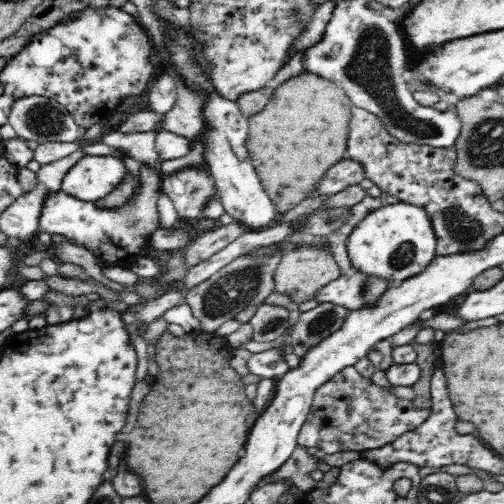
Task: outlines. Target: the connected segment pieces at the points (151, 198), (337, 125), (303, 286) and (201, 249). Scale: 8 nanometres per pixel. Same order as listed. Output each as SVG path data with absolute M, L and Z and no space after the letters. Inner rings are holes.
M140 161L139 177L137 178L135 191L124 204L114 208L98 207L94 201L80 200L78 197L70 196L70 194L64 192L61 188L46 193L41 202L38 233L49 233L57 240L63 236L70 245L74 247L83 246L90 254L94 255L94 258L99 263L107 264L107 266L120 266L120 268L130 270L138 260L148 258L150 248L153 248L152 244L150 244L152 235L163 229L160 221L160 211L156 207L159 191L161 190L161 179L162 176L156 172L154 166Z
M304 70L296 76L292 75L280 86L276 86L264 110L247 117L250 136L246 148L262 180L262 186L276 210L284 214L302 199L308 198L318 178L329 167L346 158L352 106L351 100L336 84ZM266 146L278 146L278 148L294 146L294 148L264 150Z
M309 236L298 245L298 248L290 249L282 256L276 272L274 272L274 284L278 292L285 292L290 298L300 304L313 298L313 294L323 286L330 284L340 276L339 266L334 260L324 236Z
M233 221L228 226L218 226L209 232L202 233L184 251L186 265L192 268L192 266L208 260L245 233L246 228L237 221Z

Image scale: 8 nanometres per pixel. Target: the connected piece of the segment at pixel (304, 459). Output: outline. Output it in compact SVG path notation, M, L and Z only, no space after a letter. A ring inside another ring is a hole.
M298 443L290 458L274 472L260 479L255 484L256 489L260 489L266 484L284 484L284 482L291 482L298 491L303 492L303 494L309 493L312 487L309 474L312 470L316 470L320 466L320 460L316 457L308 455L307 447Z

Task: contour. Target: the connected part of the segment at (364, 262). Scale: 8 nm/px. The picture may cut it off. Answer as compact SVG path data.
M398 202L377 206L348 235L346 250L352 266L366 276L399 284L422 272L437 255L432 223L423 208Z

